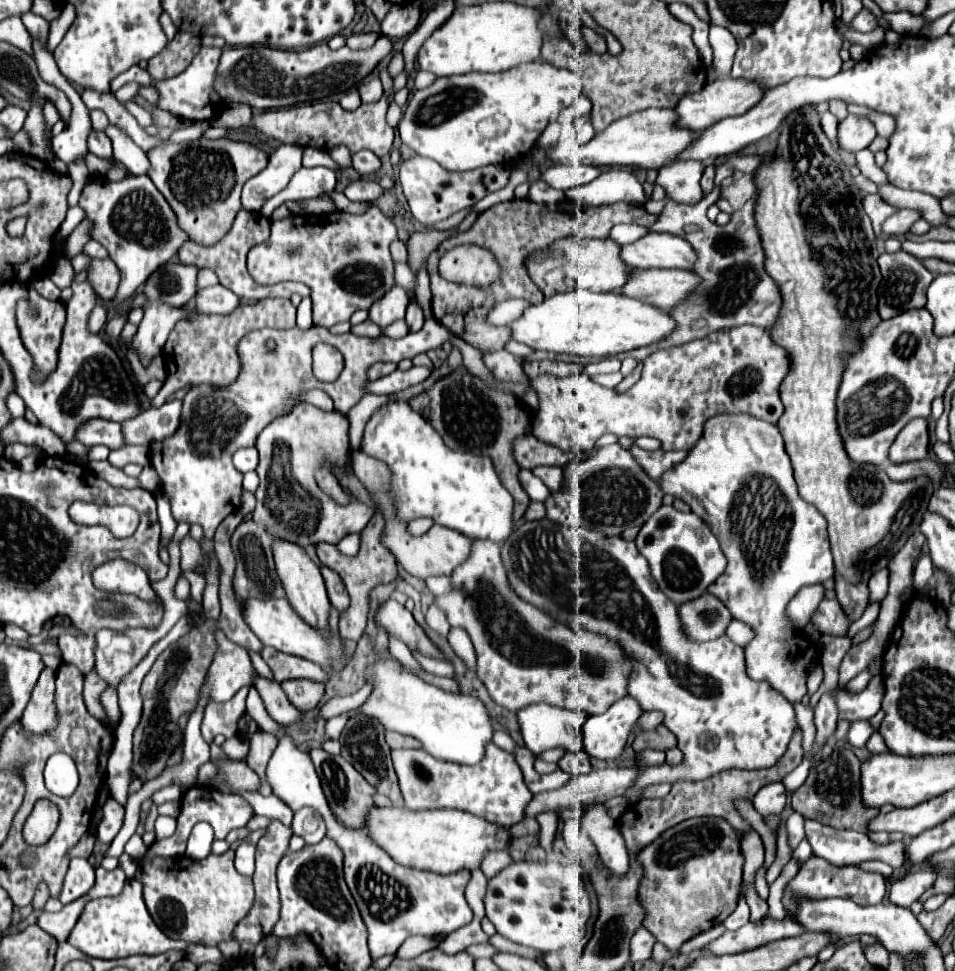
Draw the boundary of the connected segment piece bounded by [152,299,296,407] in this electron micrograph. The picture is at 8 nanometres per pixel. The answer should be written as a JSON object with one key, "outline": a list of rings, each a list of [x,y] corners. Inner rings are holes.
{"outline":[[[262,299],[254,305],[242,303],[238,311],[230,315],[200,313],[192,321],[178,323],[162,349],[168,377],[164,381],[164,387],[152,399],[152,405],[160,407],[162,403],[168,401],[172,393],[176,393],[182,387],[194,387],[194,385],[228,387],[230,383],[234,383],[234,379],[238,379],[242,371],[242,363],[238,355],[238,343],[242,335],[254,329],[264,329],[264,327],[290,329],[294,325],[296,325],[296,307],[290,303],[290,299]]]}

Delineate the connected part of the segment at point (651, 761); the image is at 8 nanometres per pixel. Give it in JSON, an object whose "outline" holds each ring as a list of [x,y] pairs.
{"outline":[[[645,749],[636,752],[639,764],[645,766],[660,765],[665,761],[666,755],[664,751]]]}

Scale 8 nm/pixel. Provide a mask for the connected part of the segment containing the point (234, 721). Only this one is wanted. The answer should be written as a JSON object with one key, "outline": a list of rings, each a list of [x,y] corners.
{"outline":[[[241,688],[234,696],[235,702],[216,703],[210,701],[204,709],[202,719],[202,737],[204,741],[212,743],[216,735],[224,735],[226,739],[232,739],[238,735],[238,721],[246,713],[246,695],[249,688]]]}

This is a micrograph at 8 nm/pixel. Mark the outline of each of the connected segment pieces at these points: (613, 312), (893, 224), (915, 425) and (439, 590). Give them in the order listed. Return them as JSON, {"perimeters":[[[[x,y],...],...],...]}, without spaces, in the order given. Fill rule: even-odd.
{"perimeters":[[[[570,291],[544,299],[540,305],[532,305],[526,313],[510,323],[512,337],[538,351],[568,353],[582,357],[608,357],[626,353],[650,343],[660,343],[674,333],[676,323],[670,313],[622,295],[622,291],[592,293]]],[[[900,209],[898,213],[894,213],[890,219],[886,219],[886,223],[882,225],[884,235],[904,235],[910,231],[910,227],[922,219],[920,211],[914,209]]],[[[914,419],[898,433],[894,445],[890,447],[888,459],[892,463],[908,463],[926,459],[926,455],[928,455],[928,421]]],[[[438,575],[438,577],[426,579],[426,585],[428,585],[428,589],[432,591],[432,595],[442,595],[442,593],[446,593],[446,591],[450,589],[450,579]]]]}

